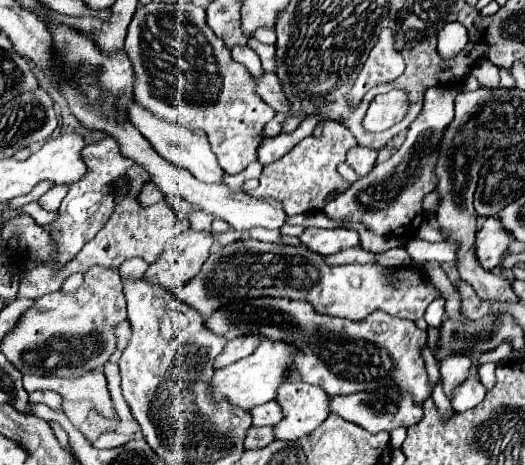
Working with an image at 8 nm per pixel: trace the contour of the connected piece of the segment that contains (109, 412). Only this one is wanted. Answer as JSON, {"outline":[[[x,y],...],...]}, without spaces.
{"outline":[[[27,374],[22,379],[23,387],[28,393],[35,390],[52,390],[59,393],[65,400],[91,400],[93,406],[105,416],[113,418],[113,402],[109,398],[107,380],[103,374],[87,374],[77,380],[59,378],[57,376],[35,376]]]}

